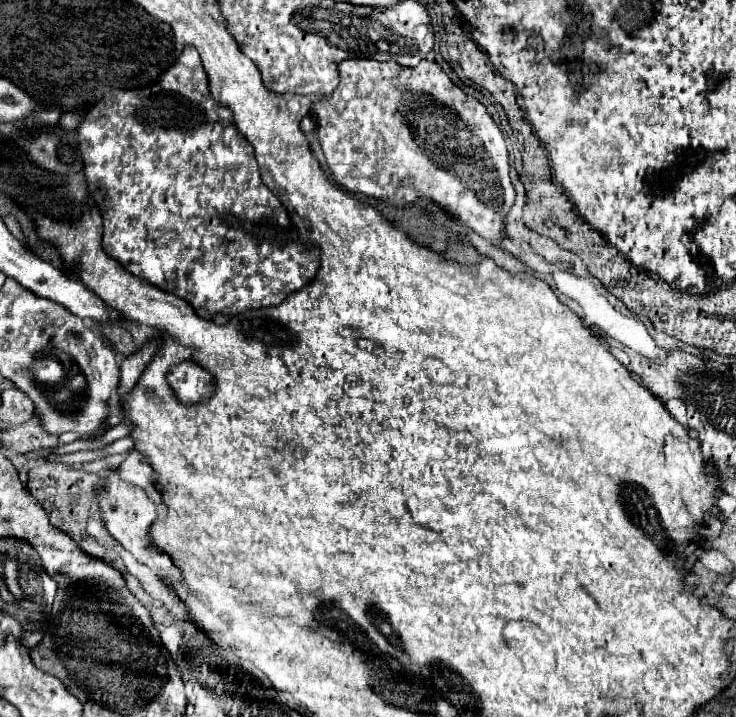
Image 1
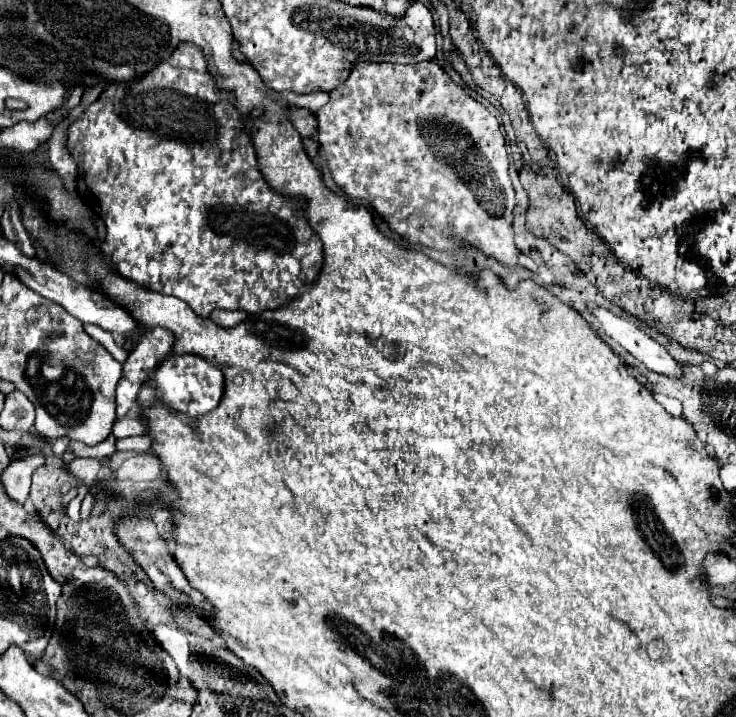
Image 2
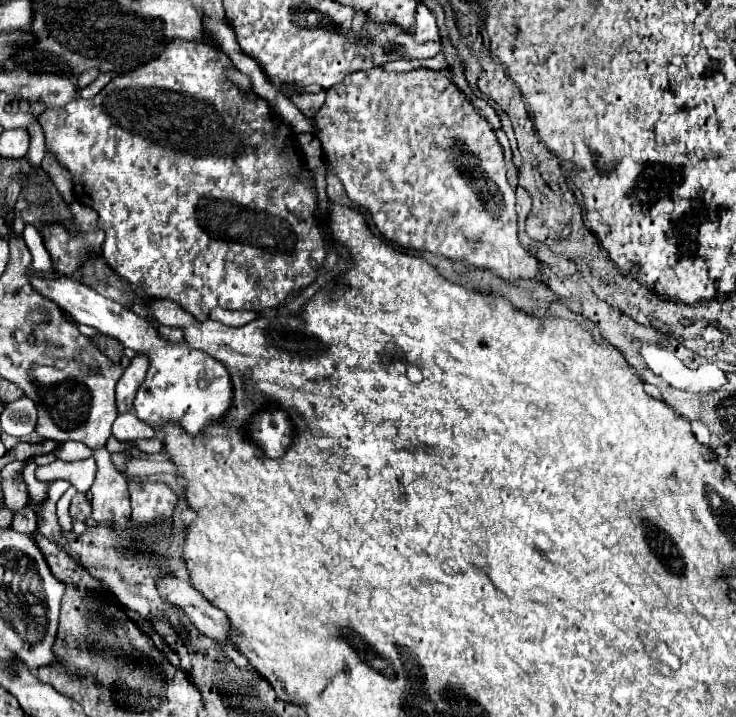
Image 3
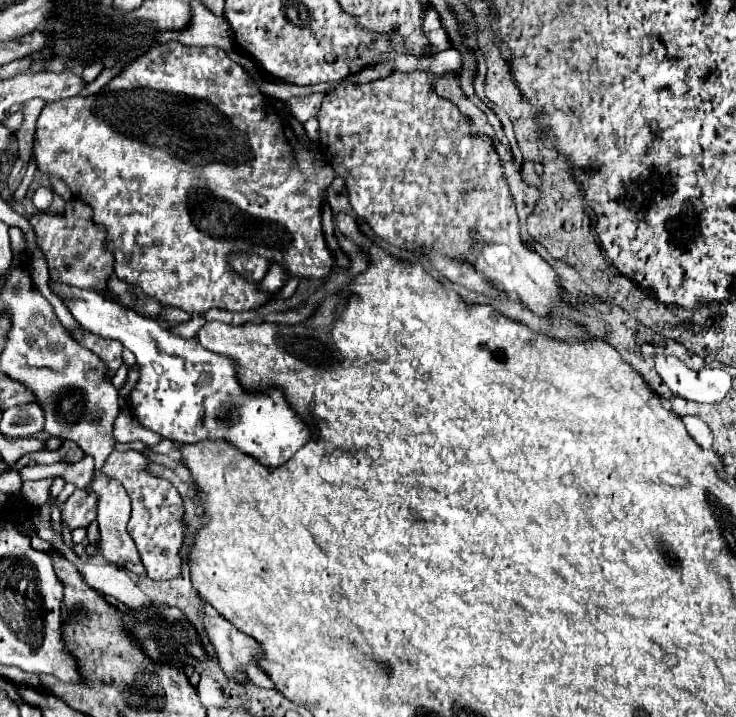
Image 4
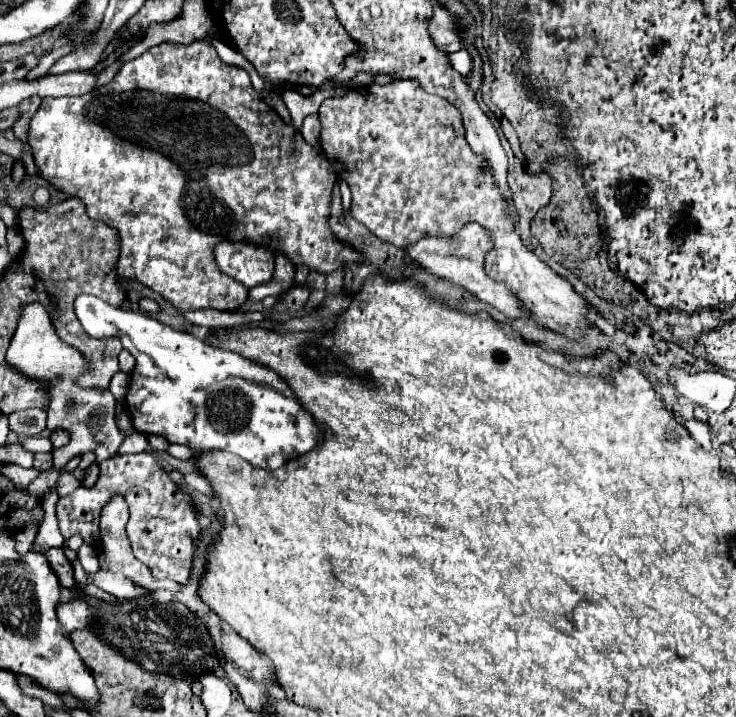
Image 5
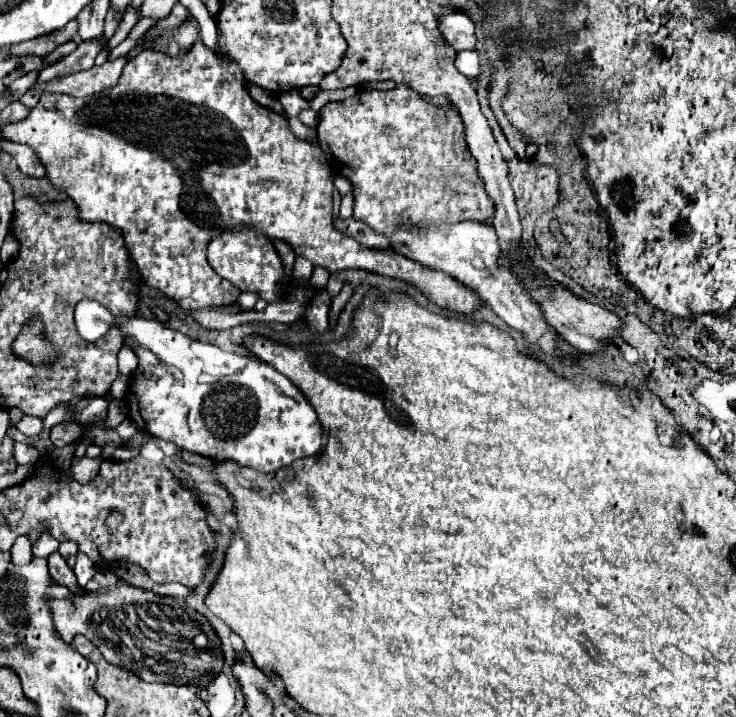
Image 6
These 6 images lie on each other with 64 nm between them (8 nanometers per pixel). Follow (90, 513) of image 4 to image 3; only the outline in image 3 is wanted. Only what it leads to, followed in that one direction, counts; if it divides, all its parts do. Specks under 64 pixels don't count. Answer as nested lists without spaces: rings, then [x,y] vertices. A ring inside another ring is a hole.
[[[76,492],[76,496],[72,498],[70,516],[72,516],[74,522],[86,522],[86,518],[92,516],[92,504],[90,504],[90,500],[84,494]]]

